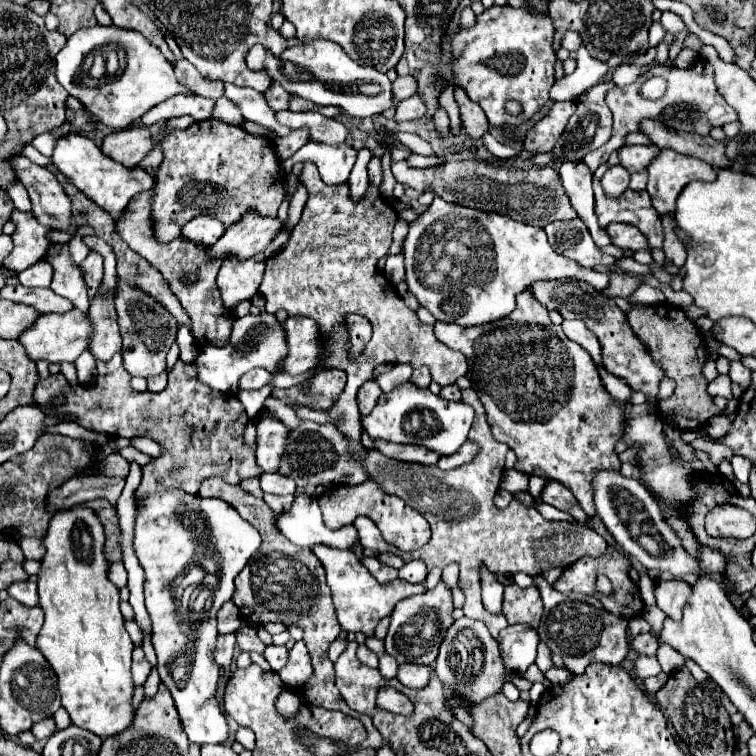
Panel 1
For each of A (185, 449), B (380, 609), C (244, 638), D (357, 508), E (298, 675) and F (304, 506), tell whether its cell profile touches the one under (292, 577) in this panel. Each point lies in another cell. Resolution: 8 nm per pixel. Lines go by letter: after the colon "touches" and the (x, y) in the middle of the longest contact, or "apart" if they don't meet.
A: touches (219, 477)
B: touches (328, 586)
C: touches (250, 623)
D: apart
E: touches (310, 662)
F: touches (284, 535)

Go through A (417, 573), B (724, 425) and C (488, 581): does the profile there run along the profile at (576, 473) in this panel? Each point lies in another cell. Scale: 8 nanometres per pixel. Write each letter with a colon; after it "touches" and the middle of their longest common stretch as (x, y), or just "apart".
A: apart
B: apart
C: apart

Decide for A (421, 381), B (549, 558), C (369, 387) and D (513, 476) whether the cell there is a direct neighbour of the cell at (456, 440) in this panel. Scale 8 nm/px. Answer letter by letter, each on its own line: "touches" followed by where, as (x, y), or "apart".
A: touches (416, 385)
B: touches (474, 415)
C: touches (373, 406)
D: apart

